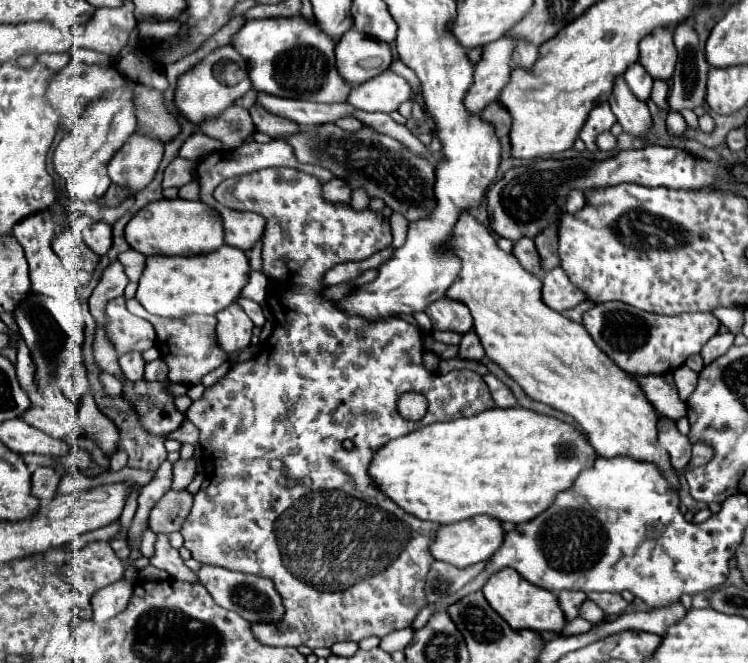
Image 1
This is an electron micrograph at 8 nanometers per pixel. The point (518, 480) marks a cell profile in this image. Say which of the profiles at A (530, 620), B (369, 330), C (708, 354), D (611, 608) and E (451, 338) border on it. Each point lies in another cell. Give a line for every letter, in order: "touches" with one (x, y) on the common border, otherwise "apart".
A: apart
B: touches (404, 435)
C: apart
D: apart
E: apart

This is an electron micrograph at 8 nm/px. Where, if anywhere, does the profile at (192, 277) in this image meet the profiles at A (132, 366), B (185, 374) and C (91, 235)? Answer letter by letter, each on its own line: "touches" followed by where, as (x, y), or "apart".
A: apart
B: touches (166, 316)
C: apart

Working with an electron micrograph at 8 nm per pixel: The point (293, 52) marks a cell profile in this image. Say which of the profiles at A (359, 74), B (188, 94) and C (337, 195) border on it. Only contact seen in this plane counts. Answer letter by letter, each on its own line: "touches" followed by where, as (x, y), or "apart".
A: touches (337, 69)
B: touches (240, 55)
C: apart

